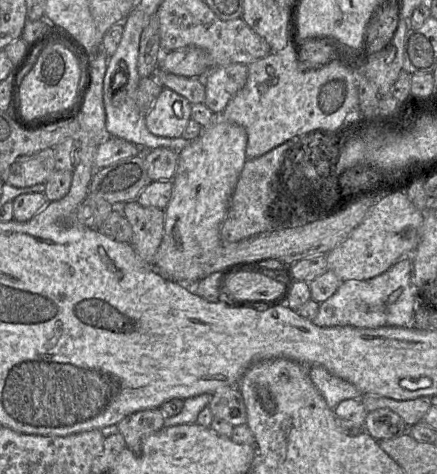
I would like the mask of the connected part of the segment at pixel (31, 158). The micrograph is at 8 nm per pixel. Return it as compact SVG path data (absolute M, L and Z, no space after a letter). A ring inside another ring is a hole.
M47 148L32 155L19 157L8 171L6 183L16 188L46 183L55 171L54 149Z

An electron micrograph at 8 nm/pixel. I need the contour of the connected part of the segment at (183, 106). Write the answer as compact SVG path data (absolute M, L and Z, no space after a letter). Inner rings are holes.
M163 88L145 116L147 129L154 135L179 138L191 119L191 103L169 88Z

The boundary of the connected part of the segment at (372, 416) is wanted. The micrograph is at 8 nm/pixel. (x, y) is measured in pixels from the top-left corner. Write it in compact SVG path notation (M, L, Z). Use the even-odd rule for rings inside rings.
M388 408L368 412L364 429L377 441L394 439L408 432L408 426L403 419Z

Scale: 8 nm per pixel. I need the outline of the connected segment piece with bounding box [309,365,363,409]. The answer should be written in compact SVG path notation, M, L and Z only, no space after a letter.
M309 366L309 377L331 409L343 400L361 399L363 396L356 386L331 374L322 366Z

